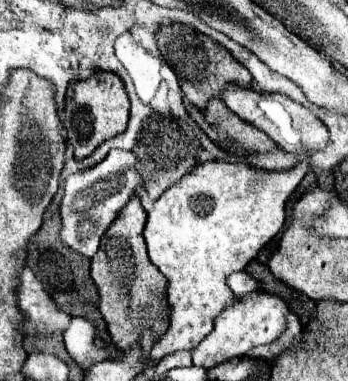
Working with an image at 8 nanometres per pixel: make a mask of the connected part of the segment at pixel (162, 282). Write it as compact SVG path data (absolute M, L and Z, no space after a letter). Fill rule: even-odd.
M132 197L126 209L120 211L120 217L110 225L100 241L98 253L92 257L90 275L100 295L98 309L106 321L106 329L114 345L128 353L134 343L140 345L144 363L152 365L150 349L154 343L168 331L168 295L166 295L166 277L158 271L156 265L148 259L146 243L142 237L146 225L146 211L140 207L140 199Z

